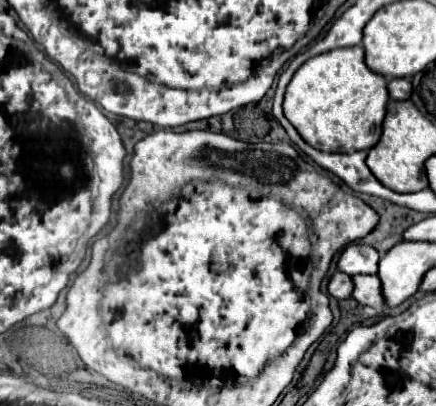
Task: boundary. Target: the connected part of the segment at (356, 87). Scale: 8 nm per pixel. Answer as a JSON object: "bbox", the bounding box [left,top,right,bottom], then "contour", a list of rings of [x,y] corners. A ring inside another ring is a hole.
{"bbox":[283,47,389,153],"contour":[[[363,47],[333,49],[303,63],[287,85],[283,113],[297,133],[315,149],[353,153],[371,149],[381,137],[381,123],[389,101],[387,79],[365,65]]]}

